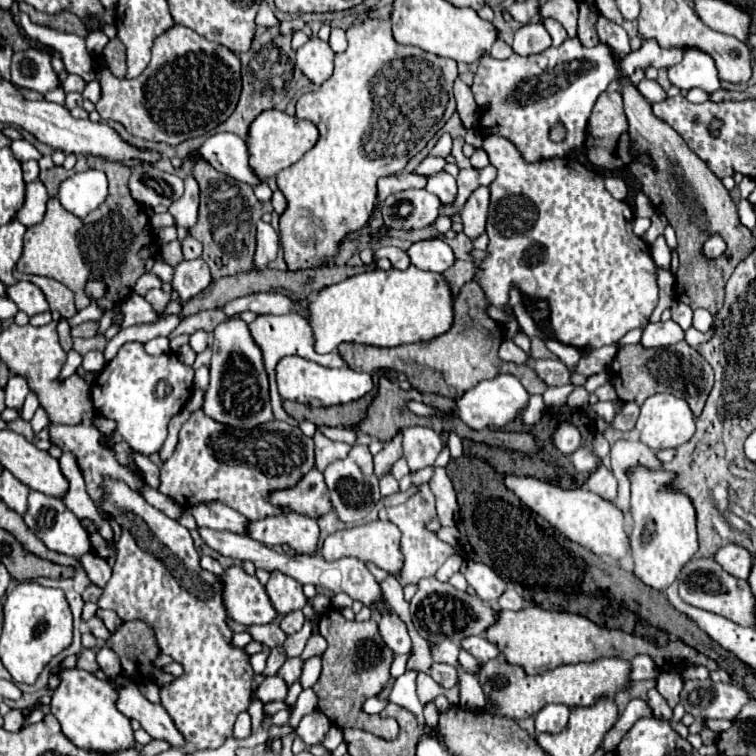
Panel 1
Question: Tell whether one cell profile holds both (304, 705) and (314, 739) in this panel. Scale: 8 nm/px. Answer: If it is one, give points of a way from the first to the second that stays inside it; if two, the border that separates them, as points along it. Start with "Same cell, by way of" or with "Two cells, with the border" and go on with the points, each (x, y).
Two cells, with the border (296, 731), (302, 717), (304, 717), (304, 715), (309, 715), (310, 713), (313, 713), (315, 710), (317, 710)

